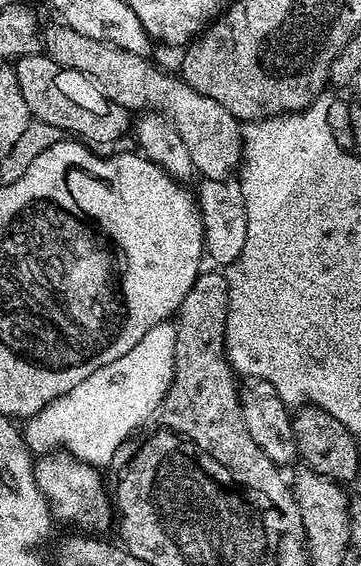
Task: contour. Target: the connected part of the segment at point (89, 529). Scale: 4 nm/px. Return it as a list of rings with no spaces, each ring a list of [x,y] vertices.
[[[61,449],[41,454],[35,460],[34,481],[38,481],[38,489],[46,497],[53,520],[73,523],[73,528],[84,533],[104,533],[114,523],[114,499],[104,488],[104,479],[97,468],[91,467],[81,459]]]

